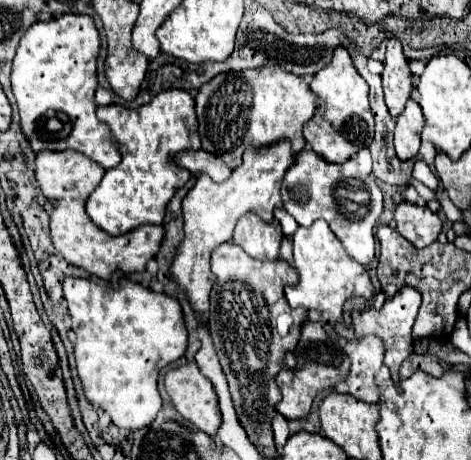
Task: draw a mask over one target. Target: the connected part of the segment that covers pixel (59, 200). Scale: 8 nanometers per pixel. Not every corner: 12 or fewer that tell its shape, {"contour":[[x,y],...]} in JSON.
{"contour":[[72,153],[36,155],[54,249],[108,279],[142,273],[164,237],[112,237],[86,215],[104,169]]}

